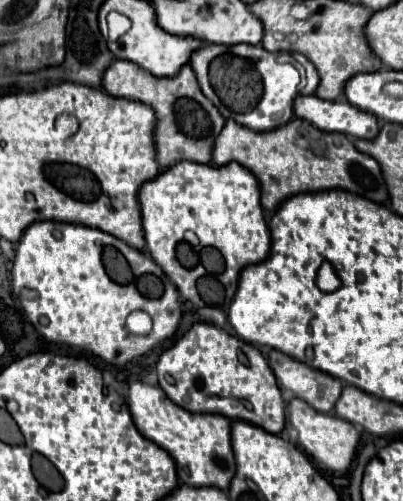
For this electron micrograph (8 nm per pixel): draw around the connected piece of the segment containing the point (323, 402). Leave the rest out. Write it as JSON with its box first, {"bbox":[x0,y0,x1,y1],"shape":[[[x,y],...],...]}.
{"bbox":[268,350,342,412],"shape":[[[278,350],[268,354],[270,368],[278,384],[292,390],[298,398],[314,406],[318,412],[332,412],[342,394],[342,382],[330,374],[314,370]]]}

